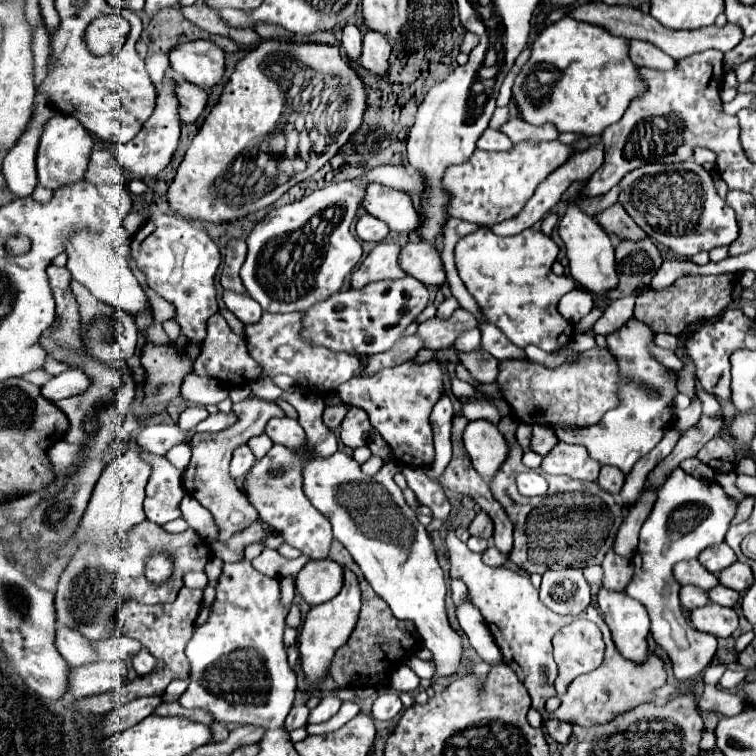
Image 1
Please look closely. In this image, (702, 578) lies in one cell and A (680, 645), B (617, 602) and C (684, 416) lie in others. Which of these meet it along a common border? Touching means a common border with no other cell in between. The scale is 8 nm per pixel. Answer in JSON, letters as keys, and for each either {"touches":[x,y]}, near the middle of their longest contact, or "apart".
{"A":{"touches":[675,566]},"B":"apart","C":"apart"}

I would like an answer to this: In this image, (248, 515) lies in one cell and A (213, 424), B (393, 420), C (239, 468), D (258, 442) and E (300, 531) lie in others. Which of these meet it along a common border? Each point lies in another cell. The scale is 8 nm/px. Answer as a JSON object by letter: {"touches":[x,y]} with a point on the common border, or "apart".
{"A":{"touches":[221,429]},"B":"apart","C":{"touches":[231,459]},"D":{"touches":[254,436]},"E":{"touches":[251,503]}}

